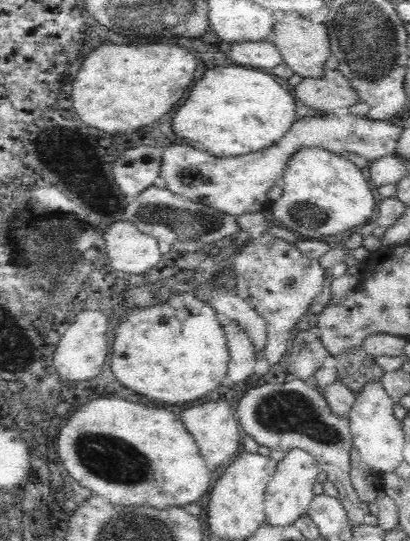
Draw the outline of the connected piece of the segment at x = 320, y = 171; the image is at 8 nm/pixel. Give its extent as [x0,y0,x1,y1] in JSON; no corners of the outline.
[270,147,374,239]

